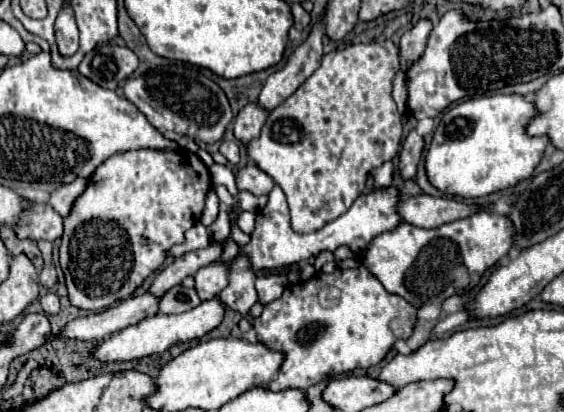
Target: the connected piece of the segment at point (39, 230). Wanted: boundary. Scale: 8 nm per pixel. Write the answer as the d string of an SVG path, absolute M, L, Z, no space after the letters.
M32 204L24 210L16 234L18 238L56 240L62 236L62 218L48 204Z

